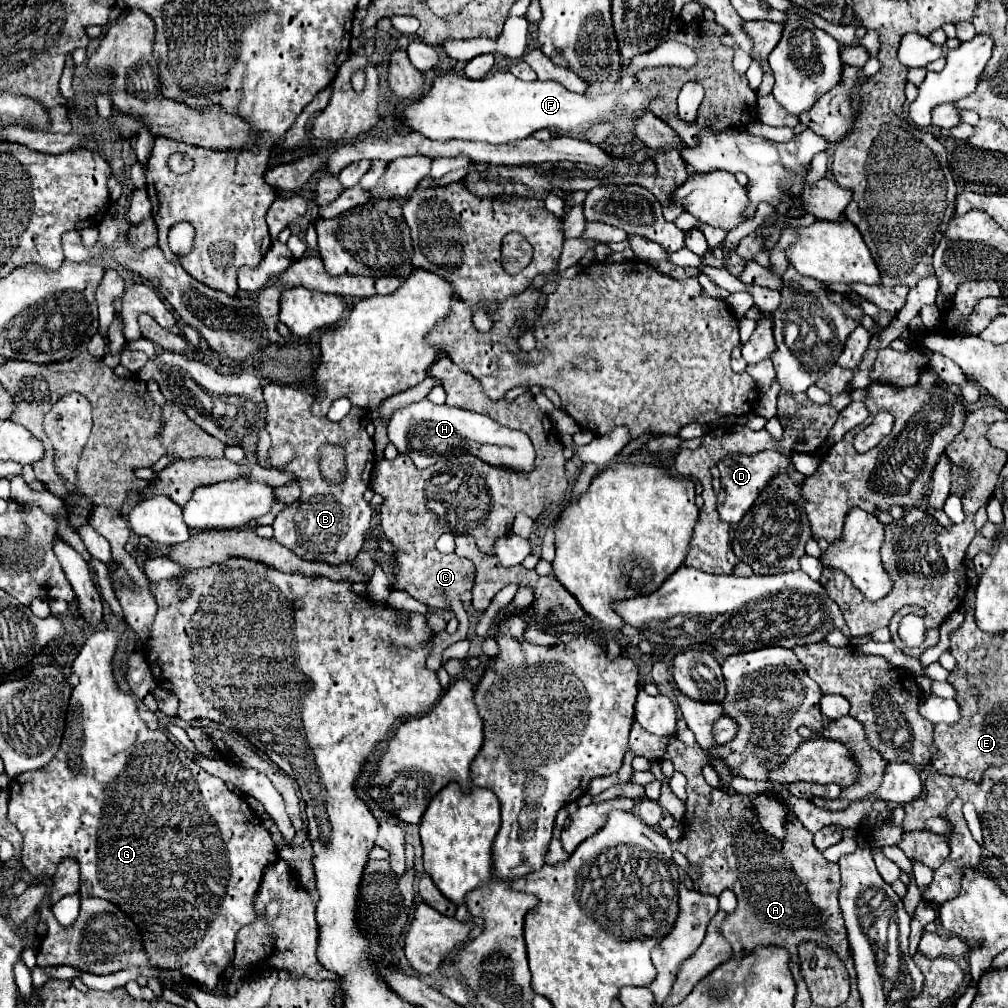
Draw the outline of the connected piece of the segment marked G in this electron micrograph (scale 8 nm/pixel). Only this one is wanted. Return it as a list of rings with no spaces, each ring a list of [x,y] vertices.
[[[95,630],[93,632],[93,636],[87,640],[87,644],[83,646],[83,650],[79,652],[79,656],[73,662],[73,674],[79,676],[79,686],[75,686],[75,690],[71,694],[61,748],[57,750],[55,758],[49,764],[45,764],[41,770],[23,772],[23,774],[15,776],[15,780],[11,780],[11,784],[9,784],[9,794],[11,794],[9,820],[17,826],[17,830],[23,836],[21,864],[25,870],[31,872],[33,878],[43,882],[43,880],[53,878],[57,864],[63,858],[73,858],[81,866],[79,896],[81,898],[97,896],[97,898],[105,898],[105,900],[113,902],[115,906],[119,906],[137,924],[137,928],[141,932],[143,950],[147,952],[149,964],[153,968],[179,970],[189,980],[205,986],[207,990],[213,990],[217,986],[217,982],[221,980],[221,974],[233,962],[237,932],[243,926],[253,924],[257,920],[255,910],[253,910],[253,900],[257,896],[257,888],[261,884],[261,878],[263,878],[263,870],[269,864],[273,864],[279,854],[277,854],[277,848],[271,840],[271,834],[259,824],[259,820],[253,818],[251,808],[247,806],[247,802],[241,796],[231,792],[221,778],[211,776],[205,770],[201,770],[191,756],[179,752],[165,732],[149,730],[145,726],[145,722],[137,714],[135,700],[129,694],[123,694],[121,690],[117,690],[117,684],[113,678],[115,646],[117,646],[117,632],[113,632],[113,630]]]

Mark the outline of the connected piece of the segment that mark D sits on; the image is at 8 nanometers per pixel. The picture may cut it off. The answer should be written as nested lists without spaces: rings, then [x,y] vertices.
[[[765,450],[759,454],[749,454],[749,456],[725,456],[719,460],[717,468],[721,472],[721,490],[717,494],[717,512],[719,518],[727,524],[739,522],[745,512],[751,508],[751,504],[757,500],[759,492],[769,484],[771,476],[775,476],[779,470],[787,468],[789,460],[773,450]]]

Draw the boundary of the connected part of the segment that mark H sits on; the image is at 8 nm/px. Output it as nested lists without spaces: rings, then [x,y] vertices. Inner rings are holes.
[[[427,398],[395,410],[387,426],[387,436],[401,454],[407,454],[413,460],[417,468],[427,468],[435,464],[437,456],[445,456],[449,452],[451,454],[469,452],[479,456],[481,460],[487,460],[493,466],[505,466],[505,468],[523,470],[523,472],[531,472],[535,462],[533,444],[525,432],[499,426],[491,418],[475,414],[475,412],[465,412],[461,408],[449,408],[449,406],[437,406],[429,402]]]

